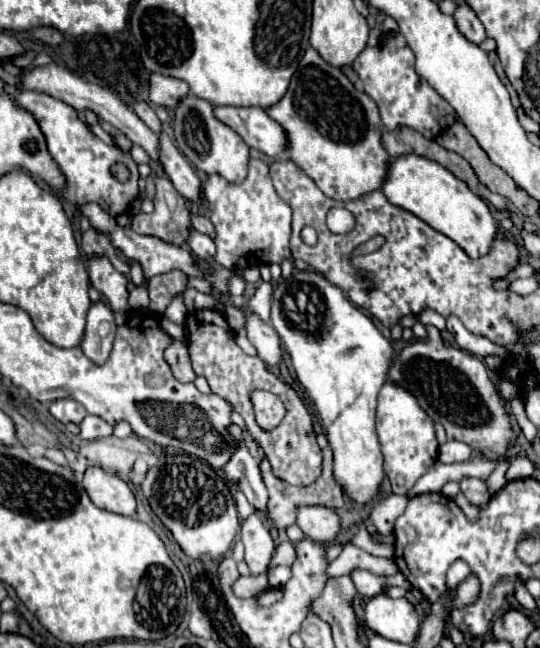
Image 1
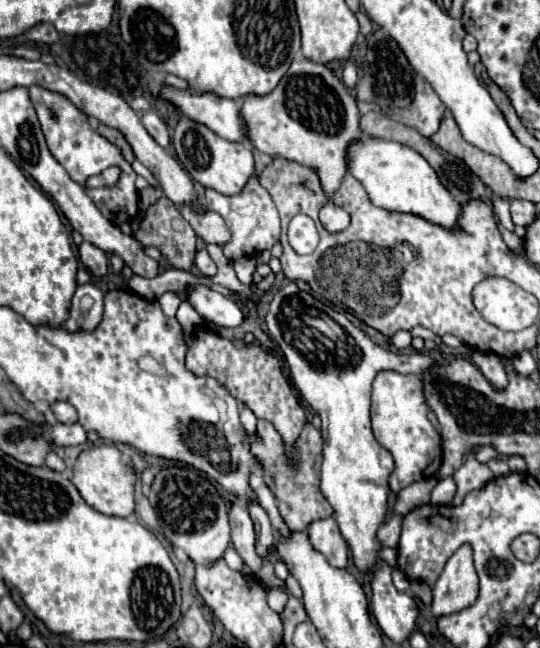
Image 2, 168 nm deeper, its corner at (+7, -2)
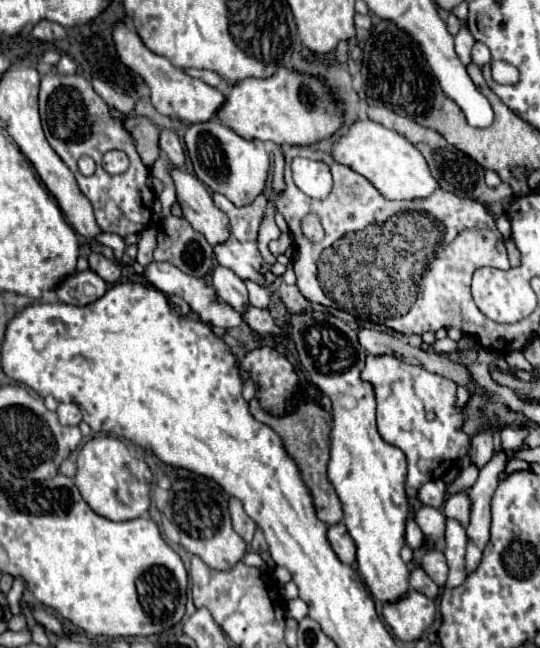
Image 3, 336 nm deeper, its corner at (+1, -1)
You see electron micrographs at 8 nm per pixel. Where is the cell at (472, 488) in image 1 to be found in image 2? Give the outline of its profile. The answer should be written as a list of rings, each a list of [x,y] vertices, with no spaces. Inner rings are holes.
[[[468,453],[468,455],[466,455],[466,461],[462,463],[462,467],[454,473],[454,481],[456,481],[458,489],[456,489],[456,495],[454,495],[454,499],[452,499],[450,505],[462,503],[462,499],[464,499],[470,491],[482,489],[482,487],[484,487],[488,481],[492,481],[492,479],[494,479],[494,475],[492,475],[492,471],[488,469],[488,465],[486,465],[486,463],[480,463],[474,453]]]

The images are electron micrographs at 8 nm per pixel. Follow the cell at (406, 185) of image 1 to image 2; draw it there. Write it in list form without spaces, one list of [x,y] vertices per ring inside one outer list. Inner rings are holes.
[[[362,135],[360,139],[354,139],[348,145],[346,163],[348,163],[348,173],[354,175],[364,185],[370,201],[376,207],[382,207],[386,211],[420,215],[446,229],[458,225],[460,203],[438,181],[438,175],[428,165],[428,161],[422,155],[418,155],[414,149],[396,141]]]

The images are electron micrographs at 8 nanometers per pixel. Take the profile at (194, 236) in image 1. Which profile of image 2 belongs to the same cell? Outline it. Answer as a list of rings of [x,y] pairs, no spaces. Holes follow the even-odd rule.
[[[198,251],[194,265],[200,269],[200,273],[202,273],[204,277],[214,277],[214,275],[216,275],[216,265],[214,265],[214,261],[210,259],[208,251]]]

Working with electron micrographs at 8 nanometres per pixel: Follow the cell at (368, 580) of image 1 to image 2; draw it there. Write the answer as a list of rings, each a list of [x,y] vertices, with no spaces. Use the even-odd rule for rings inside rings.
[[[328,517],[314,521],[308,527],[310,543],[328,559],[332,567],[346,567],[348,563],[348,543],[342,539],[338,523]]]

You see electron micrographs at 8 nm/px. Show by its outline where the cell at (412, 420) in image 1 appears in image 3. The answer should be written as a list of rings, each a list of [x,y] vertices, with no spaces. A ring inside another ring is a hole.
[[[370,356],[366,358],[366,368],[362,372],[362,378],[374,384],[376,392],[376,424],[380,436],[384,442],[400,448],[406,458],[408,458],[408,476],[406,476],[406,494],[410,498],[416,496],[416,490],[428,482],[428,480],[438,480],[444,478],[444,474],[468,454],[470,448],[470,438],[460,430],[462,426],[462,412],[454,406],[454,394],[456,394],[456,384],[446,378],[432,374],[424,370],[422,366],[412,366],[404,364],[392,356]],[[428,412],[434,412],[436,418],[428,420]]]

